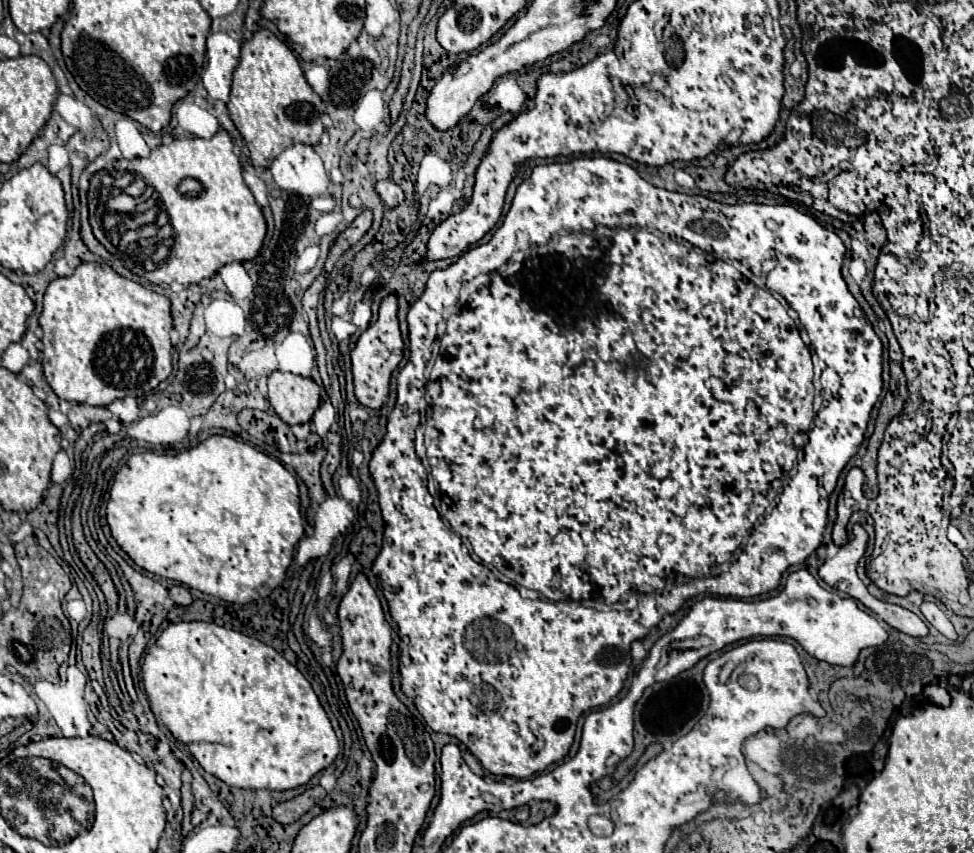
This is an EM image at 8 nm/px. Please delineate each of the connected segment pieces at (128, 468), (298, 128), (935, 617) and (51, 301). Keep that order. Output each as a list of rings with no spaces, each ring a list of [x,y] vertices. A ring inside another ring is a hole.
[[[224,434],[208,436],[198,446],[174,456],[132,454],[114,476],[106,518],[112,536],[134,564],[234,604],[270,596],[284,580],[294,546],[304,536],[296,478],[276,458]]]
[[[266,28],[254,32],[252,40],[242,44],[228,110],[232,122],[248,144],[254,168],[270,168],[272,160],[292,144],[316,146],[324,132],[320,122],[324,112],[320,96],[308,86],[294,52]]]
[[[922,602],[920,610],[922,610],[924,618],[926,618],[940,634],[944,634],[948,640],[956,640],[956,638],[958,638],[956,632],[954,632],[952,622],[946,618],[946,614],[944,614],[934,602]]]
[[[86,262],[80,264],[72,276],[52,280],[44,292],[40,326],[44,330],[44,376],[50,388],[64,400],[84,402],[90,406],[108,406],[116,398],[142,398],[172,372],[170,300],[162,294],[146,290],[142,284],[122,278],[108,264]]]

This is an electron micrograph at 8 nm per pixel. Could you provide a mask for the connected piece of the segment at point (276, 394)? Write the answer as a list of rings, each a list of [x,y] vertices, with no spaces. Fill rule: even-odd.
[[[272,372],[268,376],[268,402],[286,424],[308,422],[320,406],[318,384],[292,372]]]

